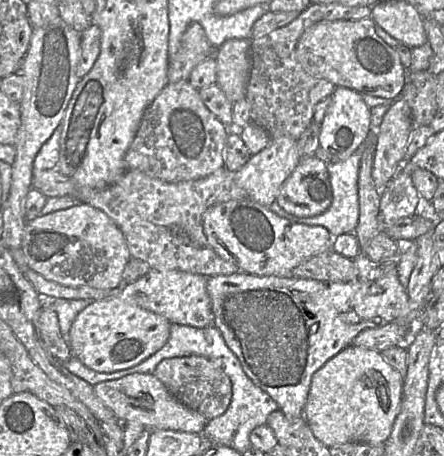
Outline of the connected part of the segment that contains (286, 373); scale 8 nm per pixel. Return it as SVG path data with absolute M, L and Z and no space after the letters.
M398 270L374 281L358 279L336 283L298 277L257 276L243 271L207 277L214 325L239 360L244 373L277 403L288 420L303 418L313 374L368 328L383 327L411 312L409 297L398 279Z

